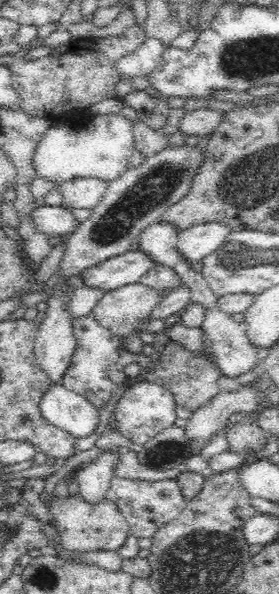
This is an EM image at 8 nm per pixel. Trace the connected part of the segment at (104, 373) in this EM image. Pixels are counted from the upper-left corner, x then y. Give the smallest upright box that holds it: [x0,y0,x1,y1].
[61,312,153,411]

